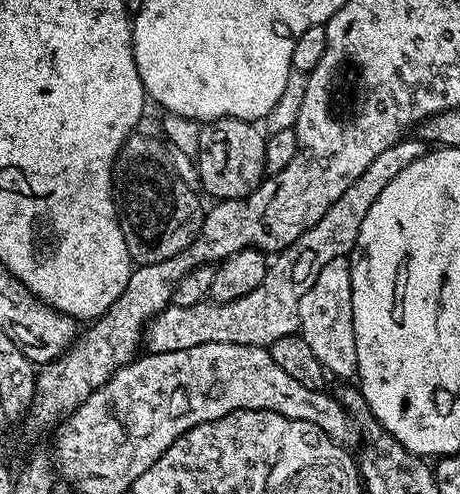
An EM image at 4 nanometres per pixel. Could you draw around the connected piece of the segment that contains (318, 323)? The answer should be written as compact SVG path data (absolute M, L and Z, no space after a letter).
M347 257L332 258L332 262L325 264L320 274L316 274L316 282L312 282L308 294L300 298L298 323L304 342L308 342L312 354L320 358L331 377L353 377L357 373L356 330L352 326L352 274Z

